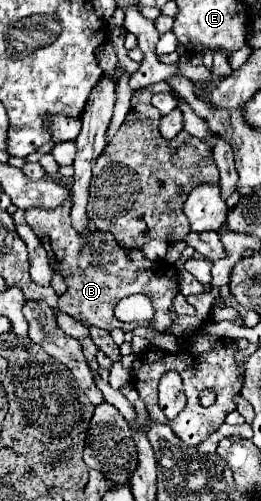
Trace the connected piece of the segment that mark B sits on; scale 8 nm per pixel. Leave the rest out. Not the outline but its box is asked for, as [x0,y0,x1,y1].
[26,200,178,332]

